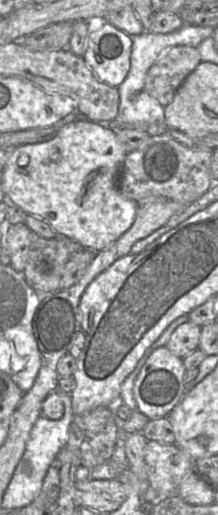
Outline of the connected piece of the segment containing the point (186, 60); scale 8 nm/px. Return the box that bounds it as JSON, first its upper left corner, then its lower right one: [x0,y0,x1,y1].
[145,46,201,107]

